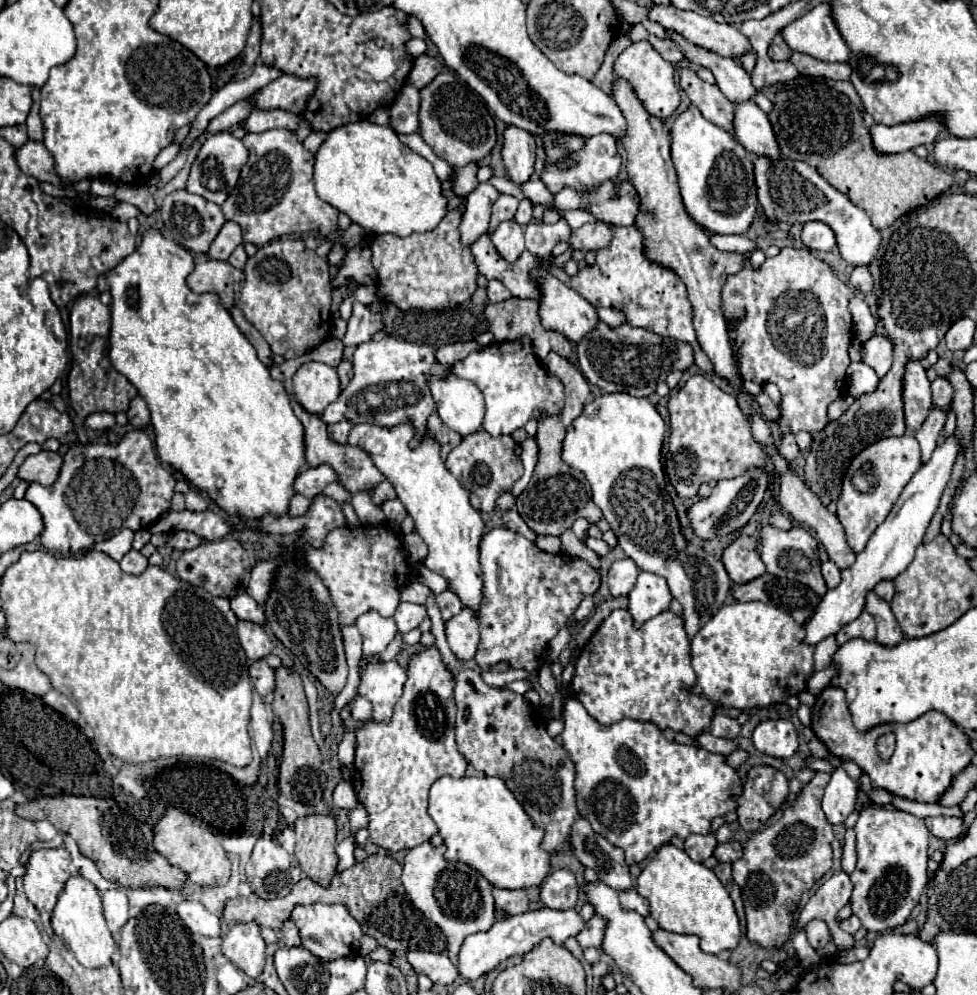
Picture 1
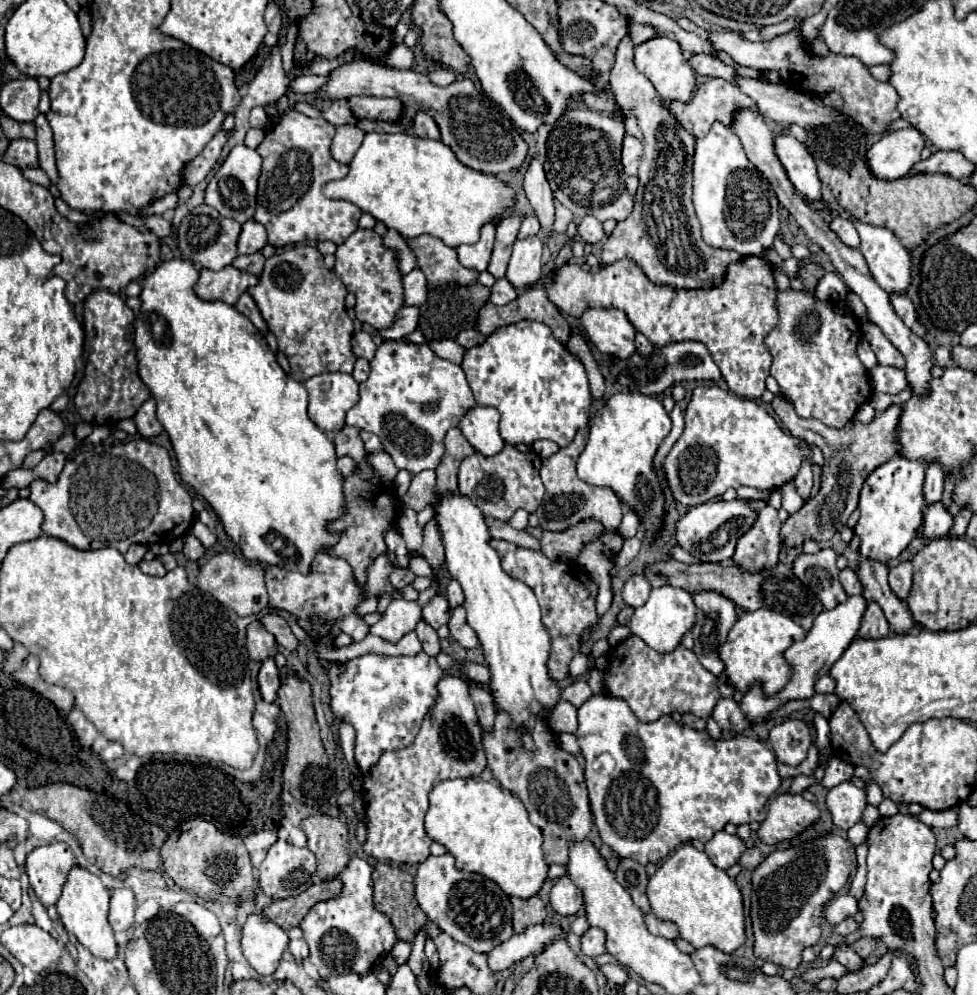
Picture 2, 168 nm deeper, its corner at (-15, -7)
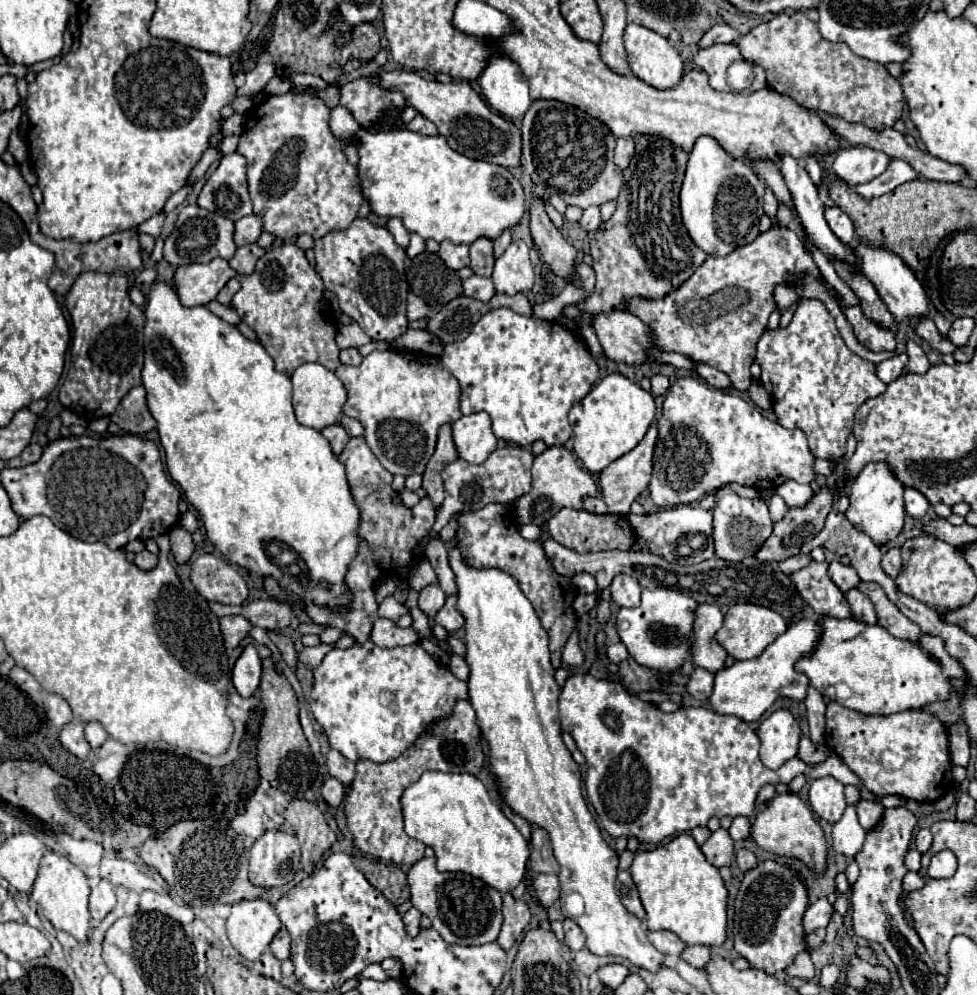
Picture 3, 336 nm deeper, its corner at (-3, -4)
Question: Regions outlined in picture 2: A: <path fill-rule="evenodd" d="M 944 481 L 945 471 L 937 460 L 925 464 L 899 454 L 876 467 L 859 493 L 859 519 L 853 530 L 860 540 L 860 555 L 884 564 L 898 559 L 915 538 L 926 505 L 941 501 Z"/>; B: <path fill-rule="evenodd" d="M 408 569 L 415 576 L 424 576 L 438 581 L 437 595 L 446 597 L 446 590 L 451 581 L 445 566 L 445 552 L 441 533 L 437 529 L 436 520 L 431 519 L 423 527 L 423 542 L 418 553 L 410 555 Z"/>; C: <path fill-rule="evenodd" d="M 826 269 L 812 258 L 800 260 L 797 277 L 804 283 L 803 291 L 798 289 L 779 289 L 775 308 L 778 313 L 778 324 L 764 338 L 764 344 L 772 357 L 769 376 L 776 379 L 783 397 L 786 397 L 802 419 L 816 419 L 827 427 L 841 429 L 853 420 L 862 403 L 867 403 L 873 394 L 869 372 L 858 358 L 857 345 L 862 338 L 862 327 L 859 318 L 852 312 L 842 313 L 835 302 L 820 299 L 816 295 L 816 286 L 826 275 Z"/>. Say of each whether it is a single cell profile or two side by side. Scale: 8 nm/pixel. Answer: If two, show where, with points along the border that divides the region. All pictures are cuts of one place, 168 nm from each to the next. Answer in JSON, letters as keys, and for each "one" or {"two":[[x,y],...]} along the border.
{"A":{"two":[[926,464],[923,483],[923,498],[926,504]]},"B":{"two":[[418,553],[426,561],[433,576]]},"C":"one"}

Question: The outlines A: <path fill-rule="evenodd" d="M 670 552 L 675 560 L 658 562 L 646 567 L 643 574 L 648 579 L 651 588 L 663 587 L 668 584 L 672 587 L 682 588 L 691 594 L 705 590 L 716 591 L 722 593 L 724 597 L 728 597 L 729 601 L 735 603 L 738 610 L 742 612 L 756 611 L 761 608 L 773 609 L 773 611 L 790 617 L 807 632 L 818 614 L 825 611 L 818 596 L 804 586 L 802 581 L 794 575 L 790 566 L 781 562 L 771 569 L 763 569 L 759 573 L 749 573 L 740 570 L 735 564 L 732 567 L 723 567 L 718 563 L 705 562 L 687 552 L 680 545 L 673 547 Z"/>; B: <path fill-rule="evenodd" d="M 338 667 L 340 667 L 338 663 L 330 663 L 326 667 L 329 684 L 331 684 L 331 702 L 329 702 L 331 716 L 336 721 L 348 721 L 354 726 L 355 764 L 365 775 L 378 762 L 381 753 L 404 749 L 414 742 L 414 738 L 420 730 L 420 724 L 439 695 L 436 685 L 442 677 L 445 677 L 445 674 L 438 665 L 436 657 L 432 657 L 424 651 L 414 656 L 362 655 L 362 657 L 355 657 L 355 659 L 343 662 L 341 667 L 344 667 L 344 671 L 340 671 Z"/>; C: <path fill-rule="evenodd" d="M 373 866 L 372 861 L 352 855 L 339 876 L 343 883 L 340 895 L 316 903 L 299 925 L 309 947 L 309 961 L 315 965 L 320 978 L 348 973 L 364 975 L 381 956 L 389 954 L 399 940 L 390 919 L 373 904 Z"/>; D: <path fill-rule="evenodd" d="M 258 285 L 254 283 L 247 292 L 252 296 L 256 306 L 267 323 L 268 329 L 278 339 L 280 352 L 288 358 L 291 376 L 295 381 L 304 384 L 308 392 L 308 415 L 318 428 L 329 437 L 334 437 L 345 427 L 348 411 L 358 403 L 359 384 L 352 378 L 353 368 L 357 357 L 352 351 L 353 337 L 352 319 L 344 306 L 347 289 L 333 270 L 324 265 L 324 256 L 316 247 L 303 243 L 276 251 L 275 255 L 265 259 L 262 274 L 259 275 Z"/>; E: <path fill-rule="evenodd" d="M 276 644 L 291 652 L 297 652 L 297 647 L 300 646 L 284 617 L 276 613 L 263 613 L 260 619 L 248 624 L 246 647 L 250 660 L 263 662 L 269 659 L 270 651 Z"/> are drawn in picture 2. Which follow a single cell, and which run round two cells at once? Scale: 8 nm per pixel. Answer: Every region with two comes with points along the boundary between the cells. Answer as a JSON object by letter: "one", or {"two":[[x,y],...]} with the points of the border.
{"A":{"two":[[675,560],[680,560],[687,564],[700,564],[704,561]]},"B":"one","C":"one","D":{"two":[[350,374],[339,371],[322,372],[314,374],[302,383]]},"E":{"two":[[256,620],[275,638],[277,643]]}}

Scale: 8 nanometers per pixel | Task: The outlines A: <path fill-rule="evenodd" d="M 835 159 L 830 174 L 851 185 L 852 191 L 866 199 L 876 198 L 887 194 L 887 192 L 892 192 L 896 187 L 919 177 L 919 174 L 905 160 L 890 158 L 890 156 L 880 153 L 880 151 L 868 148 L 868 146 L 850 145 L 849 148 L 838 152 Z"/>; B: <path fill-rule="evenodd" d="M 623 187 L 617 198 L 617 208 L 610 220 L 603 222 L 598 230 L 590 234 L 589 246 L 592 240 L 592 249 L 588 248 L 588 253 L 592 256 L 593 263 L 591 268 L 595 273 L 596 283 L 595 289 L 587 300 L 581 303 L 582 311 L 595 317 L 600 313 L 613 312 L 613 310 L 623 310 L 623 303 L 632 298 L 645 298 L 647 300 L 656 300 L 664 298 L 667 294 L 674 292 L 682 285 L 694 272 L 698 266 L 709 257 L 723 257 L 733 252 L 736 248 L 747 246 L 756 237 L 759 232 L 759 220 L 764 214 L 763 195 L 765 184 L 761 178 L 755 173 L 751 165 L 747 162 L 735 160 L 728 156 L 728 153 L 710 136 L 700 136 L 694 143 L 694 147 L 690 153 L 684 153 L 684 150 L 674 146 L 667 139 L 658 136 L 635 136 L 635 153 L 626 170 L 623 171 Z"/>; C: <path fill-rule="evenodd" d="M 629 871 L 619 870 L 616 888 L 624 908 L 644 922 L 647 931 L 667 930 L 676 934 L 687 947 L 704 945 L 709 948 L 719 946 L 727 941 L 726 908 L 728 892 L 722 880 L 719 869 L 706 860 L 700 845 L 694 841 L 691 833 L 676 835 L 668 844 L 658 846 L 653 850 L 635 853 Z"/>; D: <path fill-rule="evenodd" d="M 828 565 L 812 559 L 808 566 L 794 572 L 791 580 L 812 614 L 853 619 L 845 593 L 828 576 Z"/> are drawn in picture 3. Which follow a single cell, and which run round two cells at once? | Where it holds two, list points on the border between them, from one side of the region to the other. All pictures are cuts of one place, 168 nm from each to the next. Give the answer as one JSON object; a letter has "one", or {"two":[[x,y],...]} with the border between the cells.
{"A":{"two":[[893,159],[885,167],[884,171],[871,180],[851,185]]},"B":{"two":[[689,153],[679,189],[679,212],[687,235],[708,257]]},"C":{"two":[[629,871],[645,911],[644,921]]},"D":"one"}

